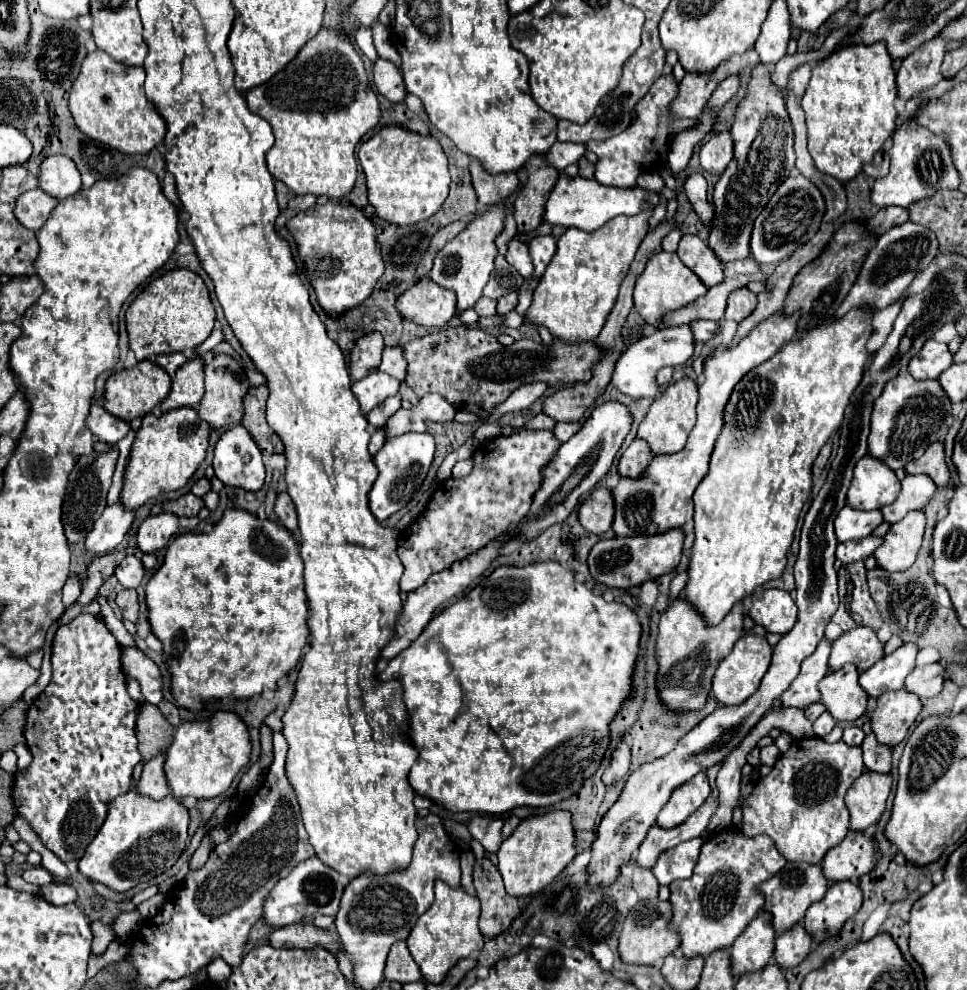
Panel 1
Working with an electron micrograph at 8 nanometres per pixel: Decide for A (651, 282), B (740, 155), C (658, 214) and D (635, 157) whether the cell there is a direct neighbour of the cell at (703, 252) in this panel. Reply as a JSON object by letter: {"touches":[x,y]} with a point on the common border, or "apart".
{"A":{"touches":[691,270]},"B":{"touches":[714,253]},"C":"apart","D":"apart"}

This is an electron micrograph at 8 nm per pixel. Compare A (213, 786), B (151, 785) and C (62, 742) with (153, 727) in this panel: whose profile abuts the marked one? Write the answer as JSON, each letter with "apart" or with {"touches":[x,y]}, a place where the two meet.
{"A":{"touches":[172,739]},"B":{"touches":[155,755]},"C":{"touches":[136,735]}}

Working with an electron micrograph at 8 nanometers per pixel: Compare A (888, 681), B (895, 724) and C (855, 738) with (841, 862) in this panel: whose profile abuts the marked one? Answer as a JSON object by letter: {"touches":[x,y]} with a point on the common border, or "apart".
{"A":"apart","B":"apart","C":"apart"}

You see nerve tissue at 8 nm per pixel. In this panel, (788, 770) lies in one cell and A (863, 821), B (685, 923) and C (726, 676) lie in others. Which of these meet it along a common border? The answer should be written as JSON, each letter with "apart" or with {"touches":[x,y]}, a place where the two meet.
{"A":{"touches":[845,800]},"B":{"touches":[769,837]},"C":"apart"}

